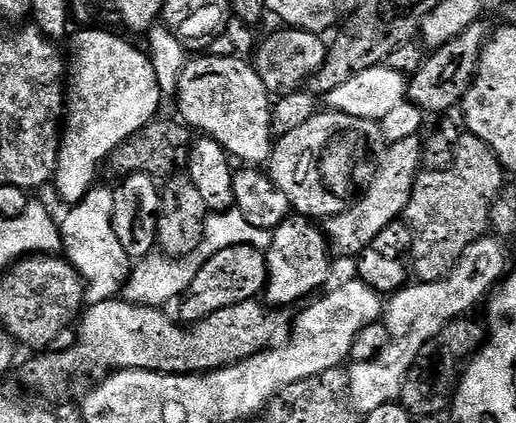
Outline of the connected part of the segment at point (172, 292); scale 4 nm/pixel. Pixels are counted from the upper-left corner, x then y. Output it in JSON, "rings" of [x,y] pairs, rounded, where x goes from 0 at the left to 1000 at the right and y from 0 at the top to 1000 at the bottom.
{"rings":[[[455,489],[426,504],[407,504],[397,522],[395,556],[390,560],[388,582],[376,598],[368,598],[360,610],[333,615],[322,608],[312,591],[300,589],[285,605],[273,608],[258,624],[252,655],[236,690],[238,709],[262,714],[266,721],[293,721],[298,728],[312,728],[320,719],[355,700],[366,686],[372,660],[388,641],[395,622],[419,603],[424,593],[434,593],[446,582],[484,579],[504,591],[523,586],[529,553],[516,541],[488,537],[471,508]]]}

